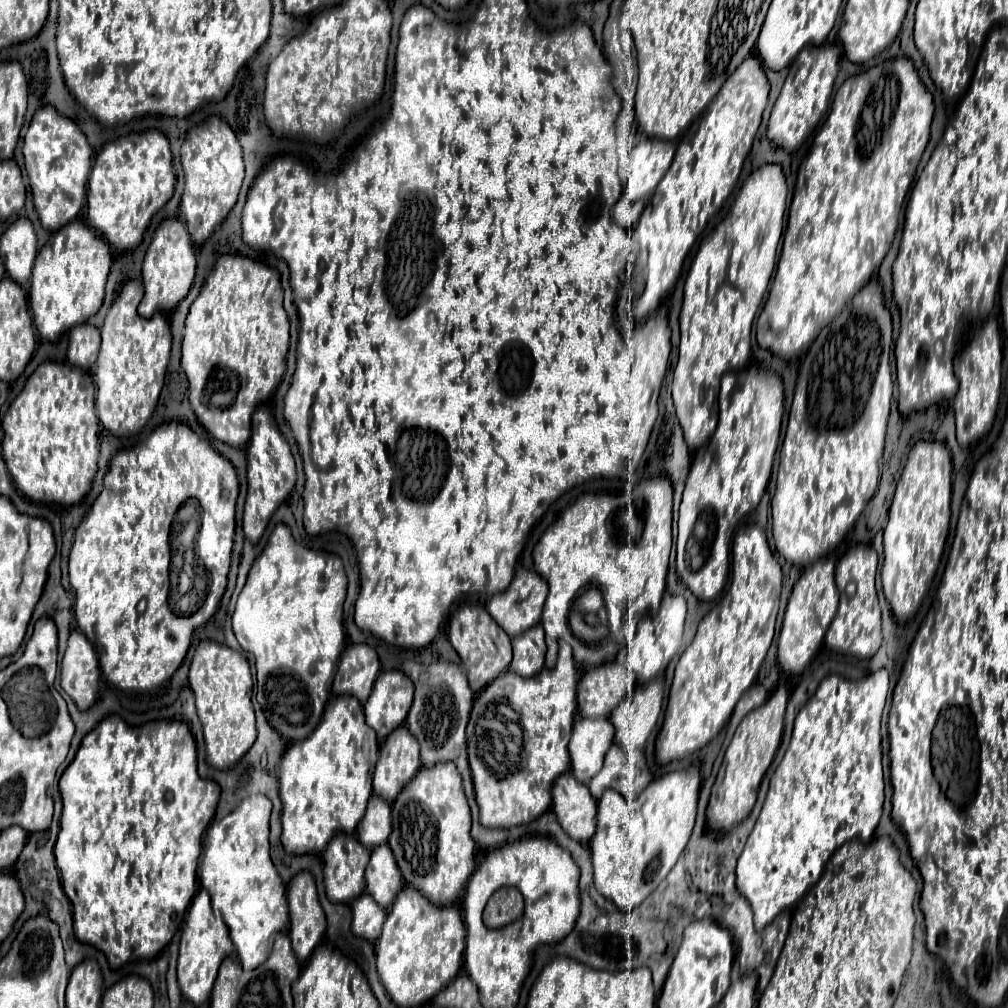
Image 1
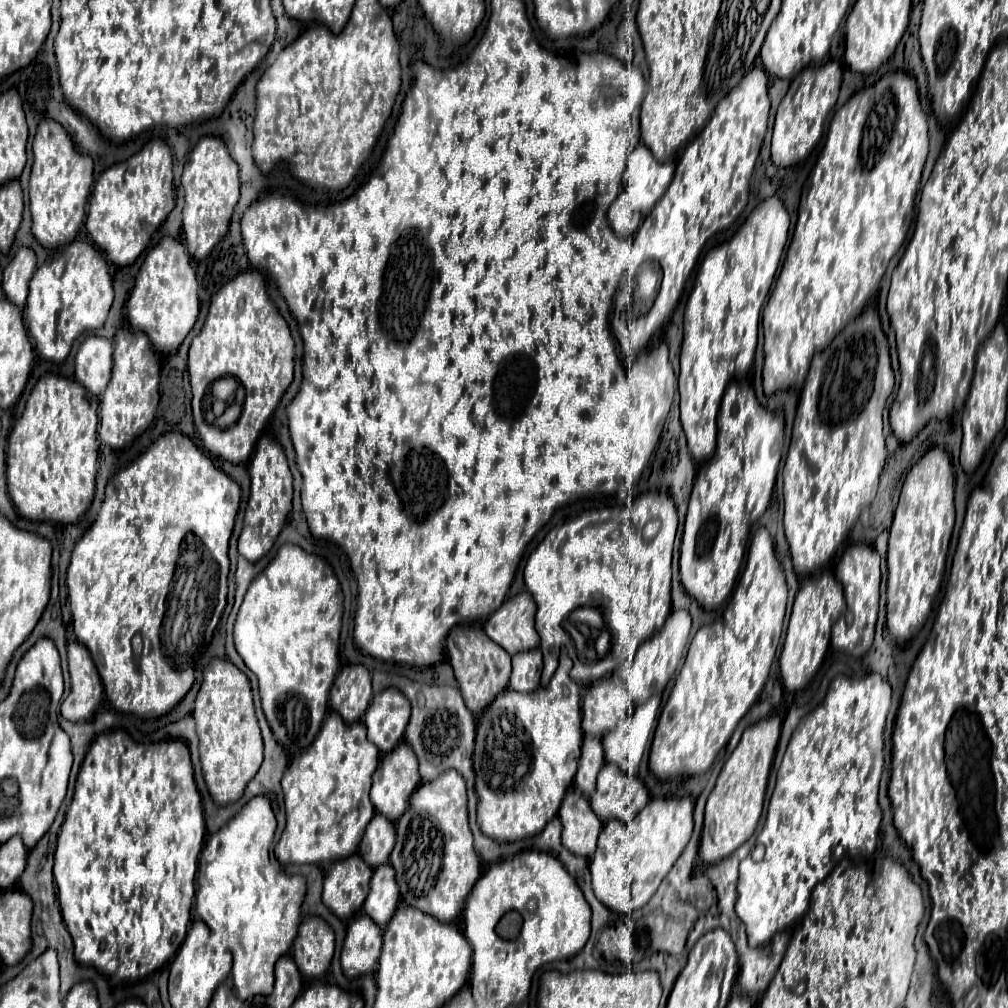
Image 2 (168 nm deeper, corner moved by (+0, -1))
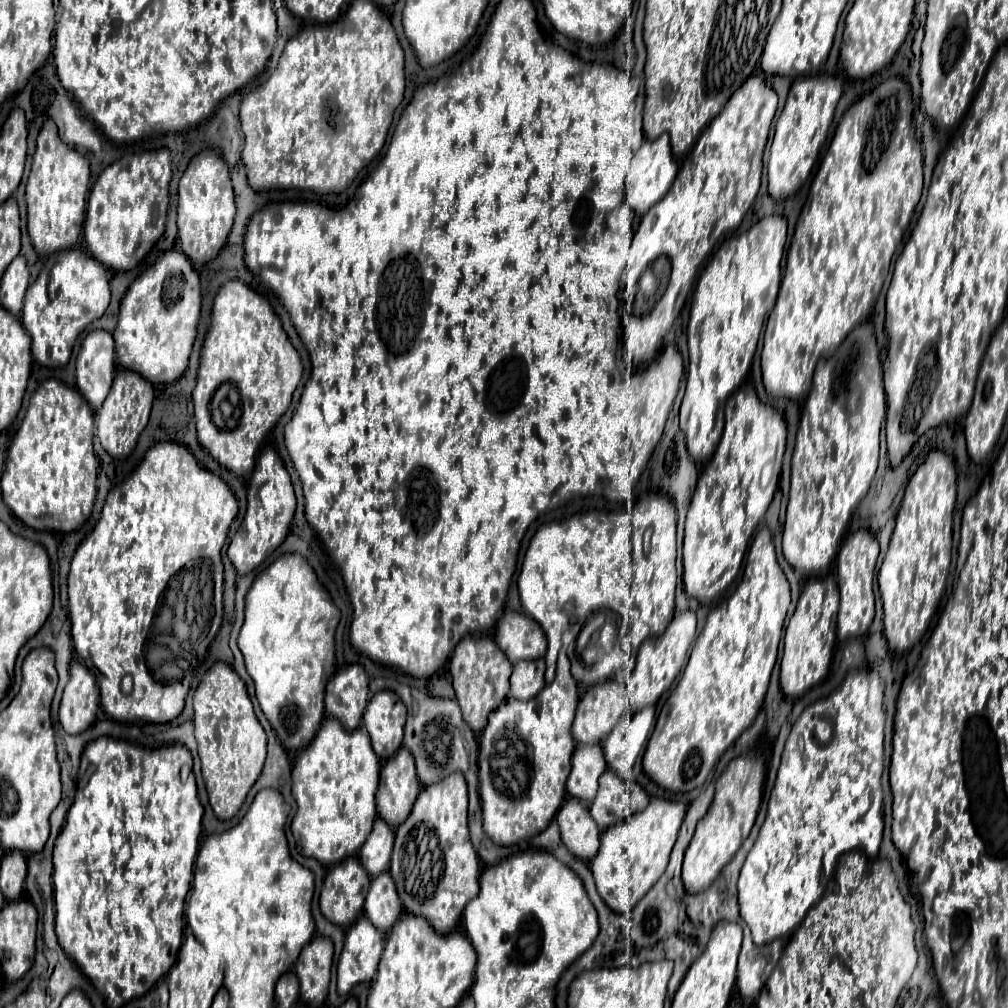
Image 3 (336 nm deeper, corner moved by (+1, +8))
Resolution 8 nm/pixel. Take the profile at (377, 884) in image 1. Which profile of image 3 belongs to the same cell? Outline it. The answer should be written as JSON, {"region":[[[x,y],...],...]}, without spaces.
{"region":[[[389,872],[373,878],[365,902],[365,914],[383,934],[387,934],[393,928],[393,922],[397,922],[397,918],[403,914],[403,906]]]}

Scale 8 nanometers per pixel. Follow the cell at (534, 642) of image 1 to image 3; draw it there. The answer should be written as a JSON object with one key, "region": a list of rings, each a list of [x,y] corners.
{"region":[[[523,660],[513,666],[511,698],[529,700],[545,688],[545,660]]]}

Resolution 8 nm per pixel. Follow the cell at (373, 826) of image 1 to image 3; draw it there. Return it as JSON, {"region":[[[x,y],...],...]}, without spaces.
{"region":[[[377,818],[371,830],[371,836],[359,850],[359,860],[371,878],[377,878],[377,874],[389,870],[393,840],[395,840],[393,828],[381,822],[381,818]]]}

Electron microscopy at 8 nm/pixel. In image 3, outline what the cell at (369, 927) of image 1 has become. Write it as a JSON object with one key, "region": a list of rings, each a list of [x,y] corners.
{"region":[[[361,916],[345,934],[345,946],[337,966],[337,992],[347,994],[355,984],[373,982],[383,954],[385,936]]]}

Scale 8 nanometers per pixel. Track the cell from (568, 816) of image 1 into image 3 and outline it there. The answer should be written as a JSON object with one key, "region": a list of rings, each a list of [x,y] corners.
{"region":[[[569,798],[555,818],[565,848],[579,860],[593,860],[599,850],[599,828],[593,822],[587,806],[575,798]]]}

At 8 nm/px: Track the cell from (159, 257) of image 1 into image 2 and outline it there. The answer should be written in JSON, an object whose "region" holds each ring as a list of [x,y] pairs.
{"region":[[[162,237],[160,243],[146,255],[138,271],[136,285],[128,299],[128,323],[136,331],[144,331],[160,355],[176,351],[198,317],[198,281],[192,269],[190,255],[184,243],[176,237]]]}

